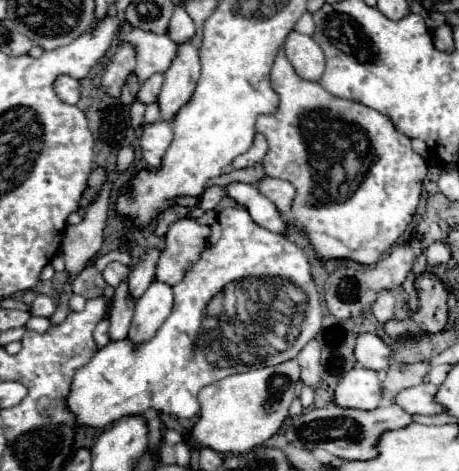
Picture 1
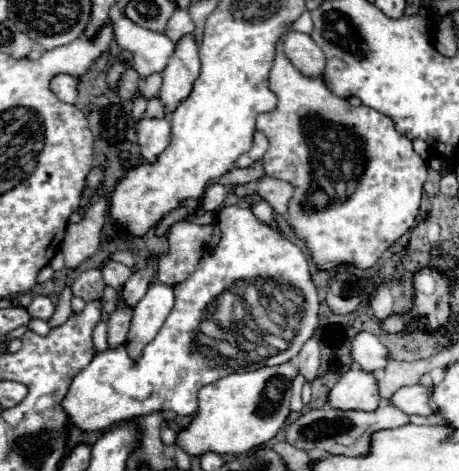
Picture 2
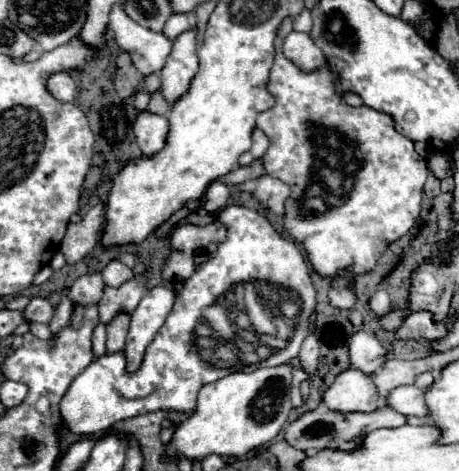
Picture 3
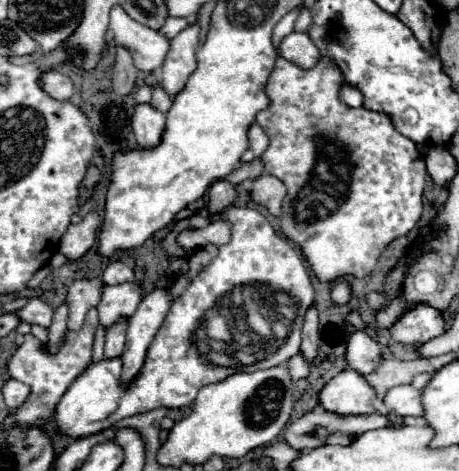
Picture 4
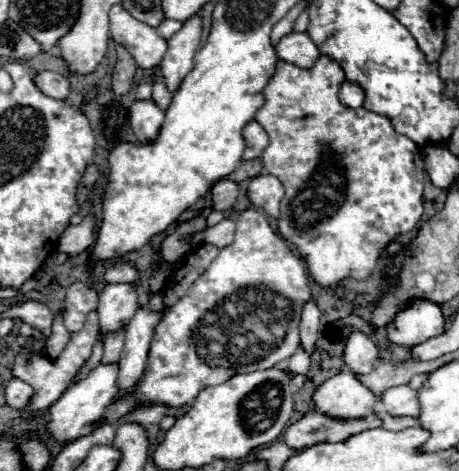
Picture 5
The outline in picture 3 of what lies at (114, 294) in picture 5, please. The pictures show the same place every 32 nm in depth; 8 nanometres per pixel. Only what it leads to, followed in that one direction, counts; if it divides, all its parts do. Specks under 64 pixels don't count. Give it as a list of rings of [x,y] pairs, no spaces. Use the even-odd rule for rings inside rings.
[[[146,274],[144,276],[134,276],[132,280],[124,282],[122,286],[106,286],[104,296],[98,302],[98,312],[100,312],[100,322],[110,324],[120,312],[132,314],[136,310],[136,304],[144,298],[146,294]]]

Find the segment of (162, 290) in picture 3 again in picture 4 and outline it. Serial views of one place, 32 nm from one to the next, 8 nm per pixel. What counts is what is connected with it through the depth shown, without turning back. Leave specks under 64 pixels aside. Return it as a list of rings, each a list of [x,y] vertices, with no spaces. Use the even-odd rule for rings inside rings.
[[[154,288],[140,304],[134,316],[128,320],[128,332],[126,332],[126,346],[120,356],[122,360],[122,376],[124,384],[128,380],[134,380],[140,374],[140,368],[144,366],[148,346],[164,322],[168,310],[170,310],[172,298],[166,288]]]

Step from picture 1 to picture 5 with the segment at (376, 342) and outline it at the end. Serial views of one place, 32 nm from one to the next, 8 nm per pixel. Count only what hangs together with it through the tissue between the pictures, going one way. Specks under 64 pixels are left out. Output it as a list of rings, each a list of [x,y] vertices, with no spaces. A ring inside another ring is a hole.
[[[352,332],[344,346],[344,364],[360,376],[372,372],[376,362],[378,362],[376,344],[366,334]]]

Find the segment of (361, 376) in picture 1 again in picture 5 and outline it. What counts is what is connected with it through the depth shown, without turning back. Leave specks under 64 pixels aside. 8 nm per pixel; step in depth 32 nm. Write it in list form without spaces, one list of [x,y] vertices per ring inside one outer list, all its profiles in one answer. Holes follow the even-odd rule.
[[[346,368],[336,376],[332,376],[330,380],[326,380],[324,384],[320,384],[320,388],[316,388],[312,394],[312,402],[314,402],[314,410],[324,412],[326,416],[336,416],[336,420],[356,420],[356,418],[372,416],[378,398],[356,378],[354,372]]]

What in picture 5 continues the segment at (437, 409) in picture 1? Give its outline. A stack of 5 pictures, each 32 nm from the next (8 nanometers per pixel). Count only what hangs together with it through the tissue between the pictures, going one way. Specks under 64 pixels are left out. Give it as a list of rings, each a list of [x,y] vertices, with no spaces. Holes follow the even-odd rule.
[[[410,386],[388,388],[380,396],[380,400],[392,416],[418,416],[418,412],[420,412],[418,400],[416,400],[416,390],[412,390]]]

